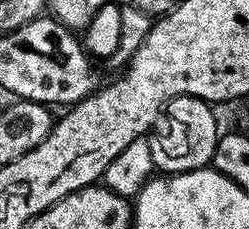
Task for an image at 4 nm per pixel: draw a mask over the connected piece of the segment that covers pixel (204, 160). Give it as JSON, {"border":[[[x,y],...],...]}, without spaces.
{"border":[[[181,95],[167,104],[164,133],[153,132],[148,139],[151,159],[157,172],[164,175],[190,172],[213,162],[215,145],[220,138],[213,111],[215,110],[211,104],[194,95]]]}

